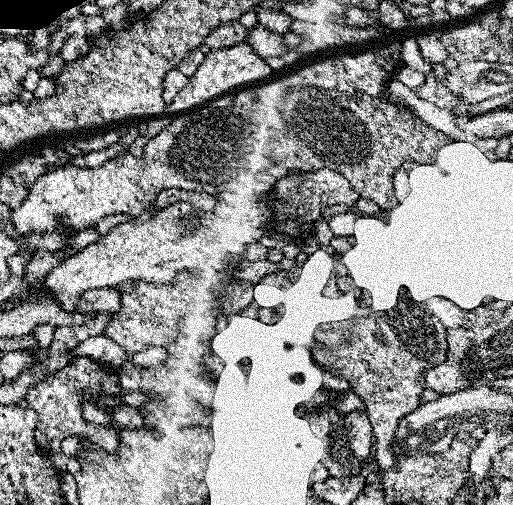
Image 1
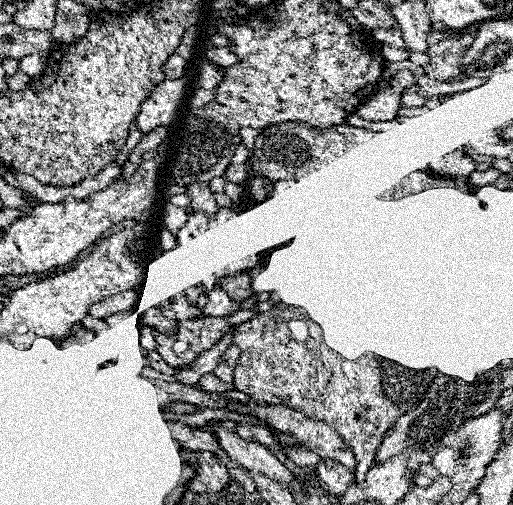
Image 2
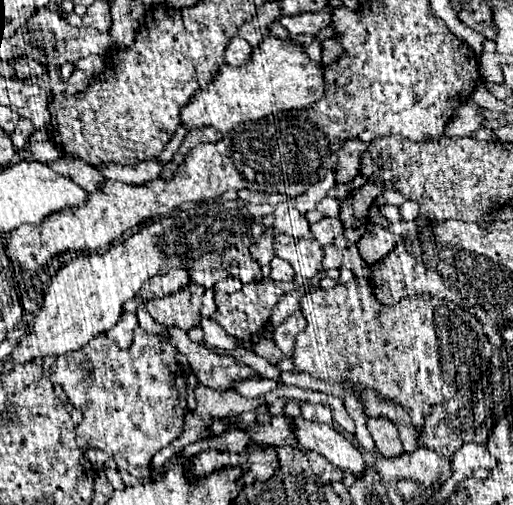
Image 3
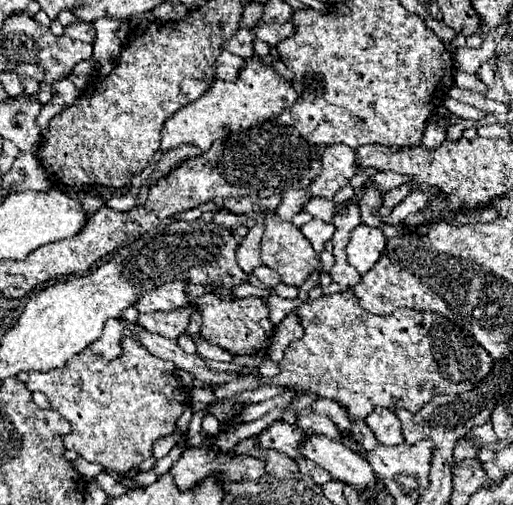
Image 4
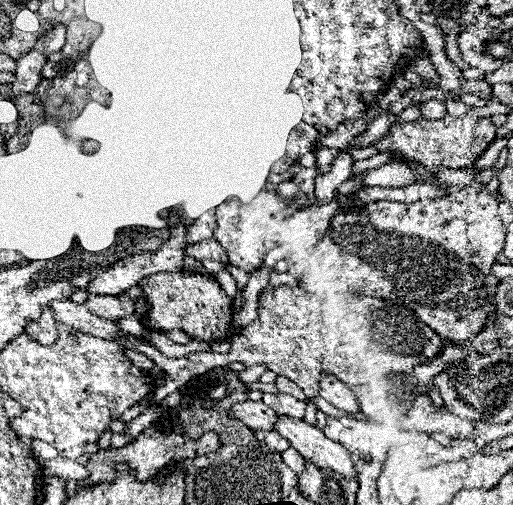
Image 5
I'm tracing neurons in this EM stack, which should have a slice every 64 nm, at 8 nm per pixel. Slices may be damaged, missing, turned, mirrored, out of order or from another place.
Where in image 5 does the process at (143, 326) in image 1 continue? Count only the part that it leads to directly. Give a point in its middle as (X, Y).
(111, 306)

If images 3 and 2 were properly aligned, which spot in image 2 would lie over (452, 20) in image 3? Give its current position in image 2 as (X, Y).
(352, 17)

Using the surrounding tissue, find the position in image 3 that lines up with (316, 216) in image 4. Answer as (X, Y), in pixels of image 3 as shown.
(327, 212)

